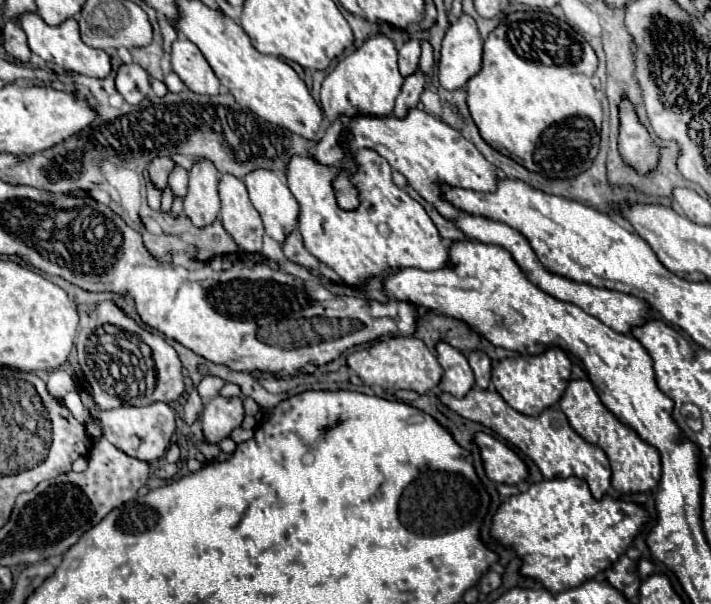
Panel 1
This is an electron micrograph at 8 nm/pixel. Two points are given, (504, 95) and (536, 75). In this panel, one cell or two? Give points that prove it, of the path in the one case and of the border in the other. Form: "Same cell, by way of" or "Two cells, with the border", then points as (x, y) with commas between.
Same cell, by way of (520, 88)

